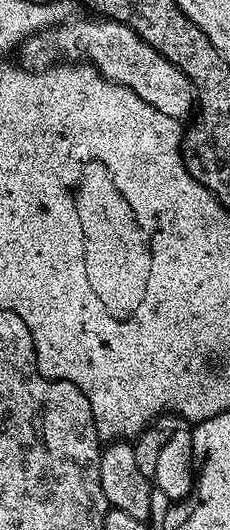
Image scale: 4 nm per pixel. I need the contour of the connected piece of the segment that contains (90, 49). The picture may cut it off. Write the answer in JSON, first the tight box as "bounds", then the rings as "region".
{"bounds":[20,19,195,119],"region":[[[108,19],[73,20],[66,20],[52,29],[42,29],[41,32],[21,42],[20,64],[30,71],[40,71],[58,59],[77,63],[84,58],[94,69],[99,70],[102,77],[135,91],[135,95],[139,95],[143,103],[151,103],[151,107],[155,107],[155,111],[163,111],[163,115],[185,119],[188,113],[190,116],[194,112],[195,94],[187,75],[183,75],[183,71],[179,71],[175,63],[171,63],[159,51],[155,51],[155,47],[146,43],[131,26]]]}

